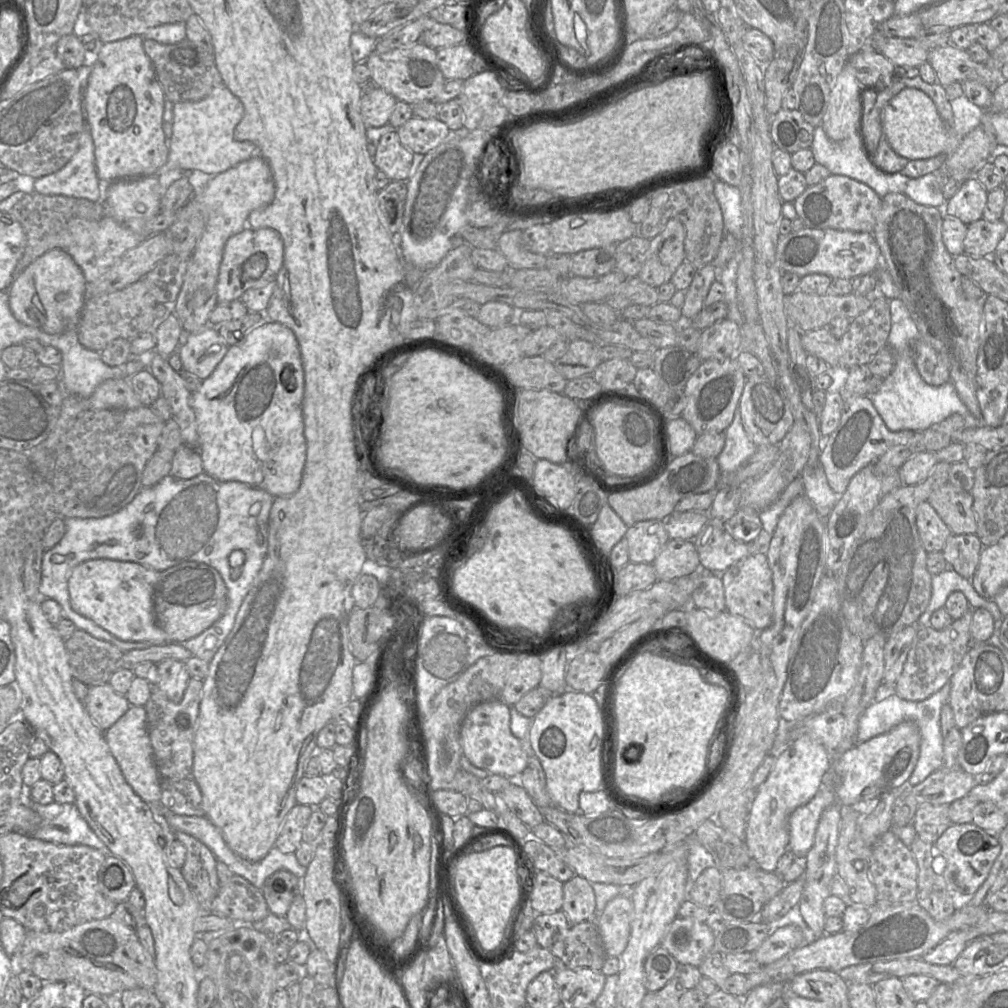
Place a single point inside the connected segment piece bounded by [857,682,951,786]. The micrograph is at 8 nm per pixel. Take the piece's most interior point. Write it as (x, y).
(882, 715)

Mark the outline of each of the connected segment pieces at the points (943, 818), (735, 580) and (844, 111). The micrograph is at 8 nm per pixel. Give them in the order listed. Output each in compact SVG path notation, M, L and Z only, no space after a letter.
M921 803L912 823L920 839L934 843L952 825L949 818L949 805Z
M759 552L729 567L721 574L726 610L750 623L755 630L763 631L772 623L774 586L767 555Z
M847 63L838 75L835 85L831 91L828 107L822 120L822 128L829 139L833 141L841 141L857 133L859 104L857 93L860 83L854 76L854 69Z

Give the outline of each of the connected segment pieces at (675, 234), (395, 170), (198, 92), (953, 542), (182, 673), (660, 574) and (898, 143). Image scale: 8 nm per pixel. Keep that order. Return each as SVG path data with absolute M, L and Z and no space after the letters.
M670 219L664 230L650 240L638 277L655 288L669 282L677 268L686 261L685 227L678 219Z
M396 130L381 136L373 162L390 181L408 180L412 161L413 153L401 144Z
M186 38L176 44L144 39L143 49L152 62L165 98L172 103L200 101L223 83L213 53L202 50Z
M952 534L946 540L942 554L956 573L971 581L982 549L983 545L976 534Z
M166 659L158 663L158 682L154 689L162 692L169 700L179 703L188 686L191 675L186 663Z
M670 539L652 563L658 580L674 580L700 571L694 540Z
M905 88L895 95L885 106L881 123L889 145L908 160L928 159L939 154L951 155L961 142L953 127L941 119L933 100L917 88Z

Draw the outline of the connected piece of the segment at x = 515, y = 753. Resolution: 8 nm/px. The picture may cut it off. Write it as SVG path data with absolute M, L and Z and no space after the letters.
M502 700L481 702L469 710L460 728L460 745L470 763L489 774L518 779L527 766L522 742L510 729L510 706Z

